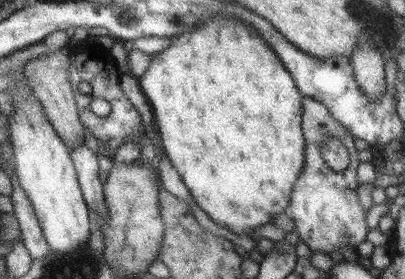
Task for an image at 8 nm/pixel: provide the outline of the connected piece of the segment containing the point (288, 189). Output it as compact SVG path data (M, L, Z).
M211 16L190 32L172 38L172 44L162 53L152 56L148 71L138 77L139 88L148 100L154 120L157 122L159 134L163 142L163 148L170 162L174 165L182 182L198 205L206 214L221 228L227 228L236 236L250 236L254 228L264 224L274 223L286 234L295 229L295 221L288 214L290 196L292 195L294 183L301 176L305 165L305 138L303 133L303 106L305 97L296 86L293 76L285 70L282 61L274 53L263 38L247 24L243 24L239 18L228 18L227 16Z

